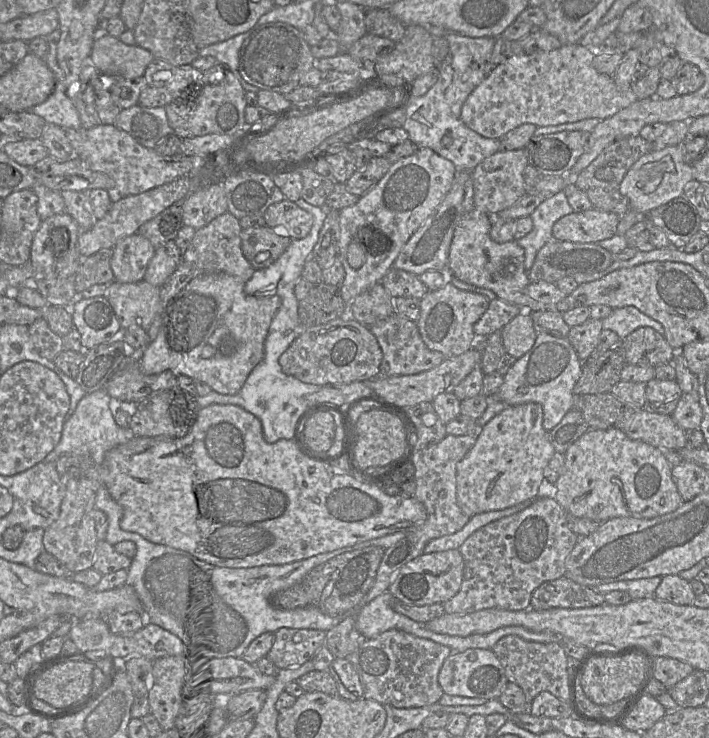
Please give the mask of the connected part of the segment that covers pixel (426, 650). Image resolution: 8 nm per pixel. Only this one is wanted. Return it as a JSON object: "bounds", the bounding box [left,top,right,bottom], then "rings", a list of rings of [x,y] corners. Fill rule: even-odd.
{"bounds":[346,630,452,708],"rings":[[[388,630],[372,639],[365,639],[347,656],[346,660],[352,664],[359,674],[364,689],[364,698],[375,700],[382,705],[395,708],[417,708],[439,702],[444,694],[438,682],[439,671],[452,653],[452,650],[442,644],[429,639],[414,636],[400,630]]]}

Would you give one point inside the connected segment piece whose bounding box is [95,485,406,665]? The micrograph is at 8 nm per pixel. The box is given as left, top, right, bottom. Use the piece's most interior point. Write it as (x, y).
(216, 613)

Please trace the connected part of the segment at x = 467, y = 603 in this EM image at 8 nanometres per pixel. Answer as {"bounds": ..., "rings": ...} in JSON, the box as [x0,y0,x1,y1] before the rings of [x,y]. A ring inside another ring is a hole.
{"bounds":[443,498,579,614],"rings":[[[535,498],[522,511],[491,522],[460,546],[464,572],[459,591],[443,603],[445,614],[483,609],[530,609],[533,591],[543,582],[565,575],[566,559],[579,541],[568,525],[568,513],[555,499]]]}

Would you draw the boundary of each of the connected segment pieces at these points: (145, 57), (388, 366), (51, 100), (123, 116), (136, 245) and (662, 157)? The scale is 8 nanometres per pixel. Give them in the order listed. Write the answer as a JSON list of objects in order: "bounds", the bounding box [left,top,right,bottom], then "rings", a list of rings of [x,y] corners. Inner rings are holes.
[{"bounds":[89,33,154,79],"rings":[[[99,33],[95,38],[89,61],[108,79],[143,77],[154,56],[138,45],[127,45],[118,37]]]},{"bounds":[370,312,446,377],"rings":[[[395,312],[370,327],[382,350],[380,375],[385,377],[413,375],[430,370],[441,364],[446,358],[439,351],[432,350],[424,343],[416,321]]]},{"bounds":[28,28,81,129],"rings":[[[59,28],[46,35],[48,52],[44,58],[47,66],[55,77],[55,88],[50,96],[41,104],[34,106],[28,112],[36,114],[61,128],[80,129],[81,122],[74,101],[68,97],[66,80],[63,71],[57,64],[57,44],[60,39]]]},{"bounds":[114,104,174,149],"rings":[[[137,104],[121,109],[114,124],[149,149],[155,149],[159,142],[174,133],[168,124],[164,107]]]},{"bounds":[110,233,155,283],"rings":[[[139,233],[120,239],[111,250],[110,265],[114,281],[120,283],[142,281],[155,253],[149,240]]]},{"bounds":[619,144,693,212],"rings":[[[679,144],[640,157],[621,181],[619,191],[628,199],[630,211],[650,212],[682,196],[686,185],[693,180],[692,165],[684,161],[683,144]]]}]

